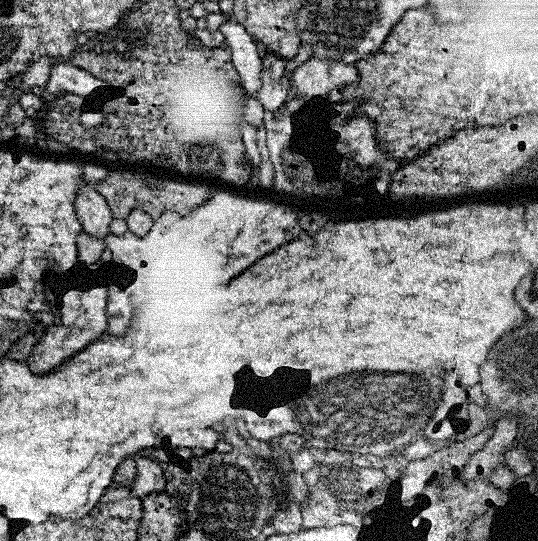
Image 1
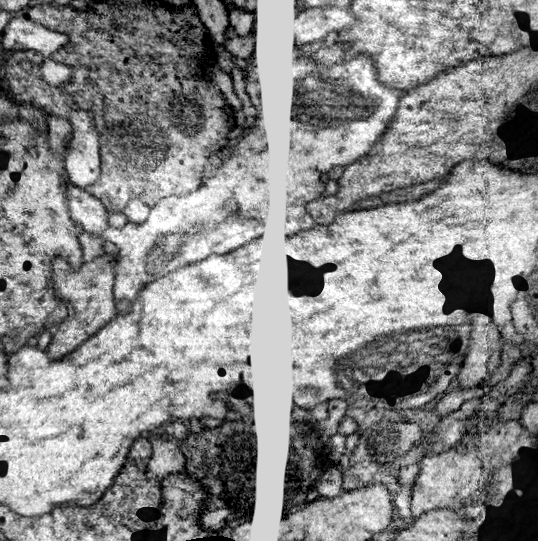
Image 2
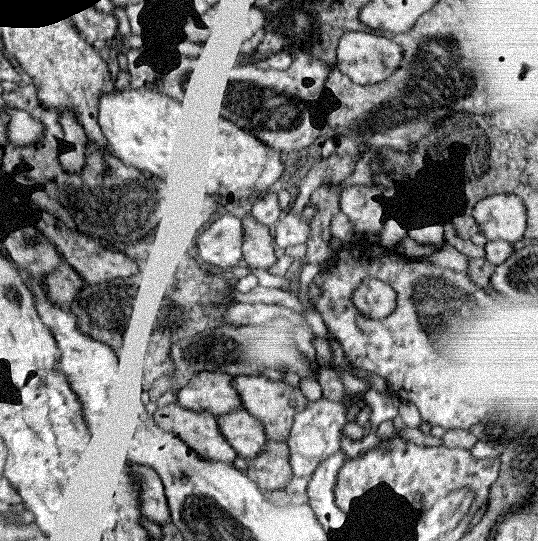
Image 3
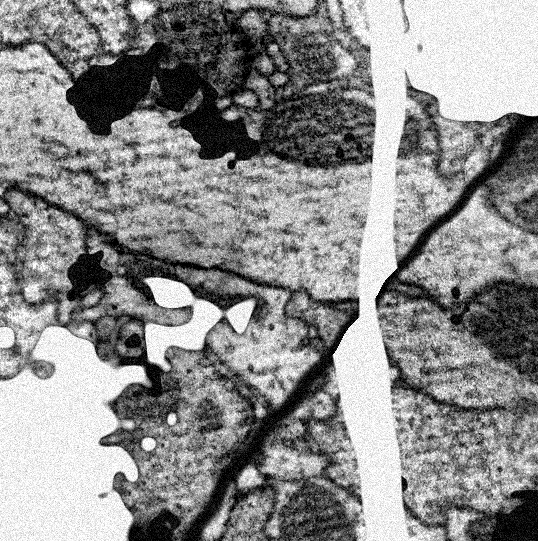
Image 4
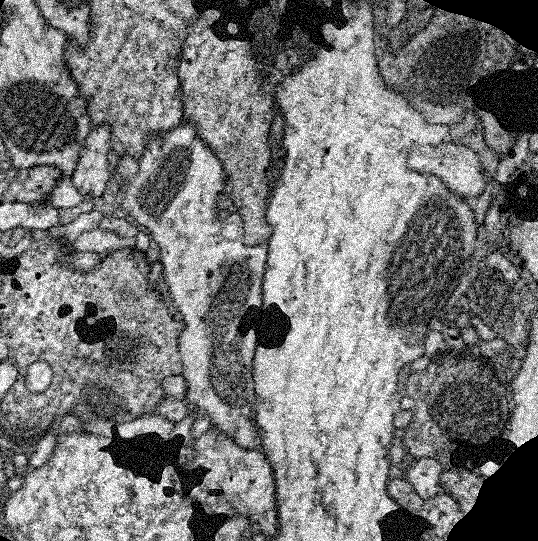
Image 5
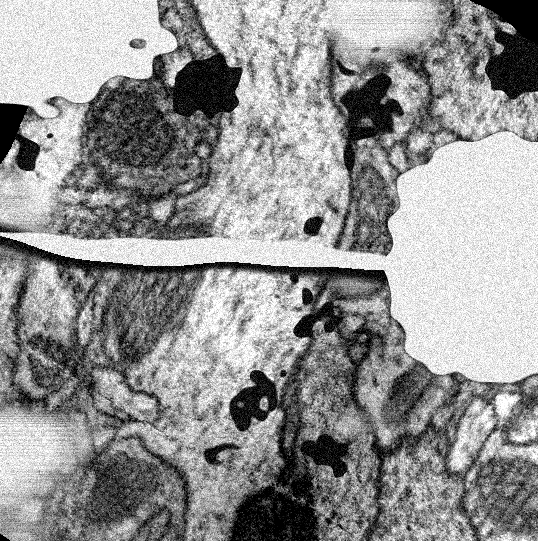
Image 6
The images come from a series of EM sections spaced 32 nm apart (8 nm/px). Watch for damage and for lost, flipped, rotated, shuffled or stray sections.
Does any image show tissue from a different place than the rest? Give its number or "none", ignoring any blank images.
3

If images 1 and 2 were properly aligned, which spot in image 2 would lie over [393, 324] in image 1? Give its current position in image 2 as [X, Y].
[424, 285]

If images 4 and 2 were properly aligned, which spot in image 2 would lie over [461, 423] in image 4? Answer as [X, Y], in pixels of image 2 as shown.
[458, 48]

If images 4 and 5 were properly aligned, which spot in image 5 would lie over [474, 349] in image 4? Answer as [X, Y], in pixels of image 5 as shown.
[241, 53]

